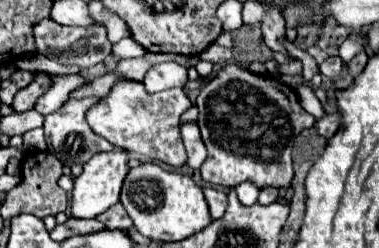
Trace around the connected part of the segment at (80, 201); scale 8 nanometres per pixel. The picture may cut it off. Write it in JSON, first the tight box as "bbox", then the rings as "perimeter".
{"bbox":[71,146,129,218],"perimeter":[[[115,146],[111,152],[97,152],[89,162],[83,164],[83,172],[75,178],[75,188],[71,192],[71,216],[75,218],[95,218],[113,204],[119,202],[121,184],[129,172],[129,152]]]}

